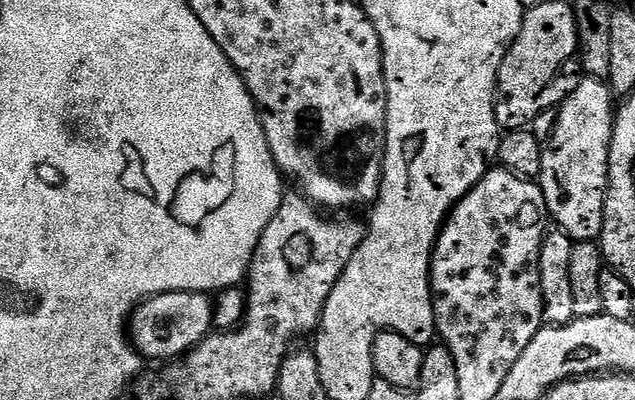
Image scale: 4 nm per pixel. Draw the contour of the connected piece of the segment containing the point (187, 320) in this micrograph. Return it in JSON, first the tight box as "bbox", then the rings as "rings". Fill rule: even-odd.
{"bbox":[128,291,215,361],"rings":[[[173,291],[145,299],[128,324],[128,334],[143,360],[177,361],[215,330],[214,299],[205,291]]]}

